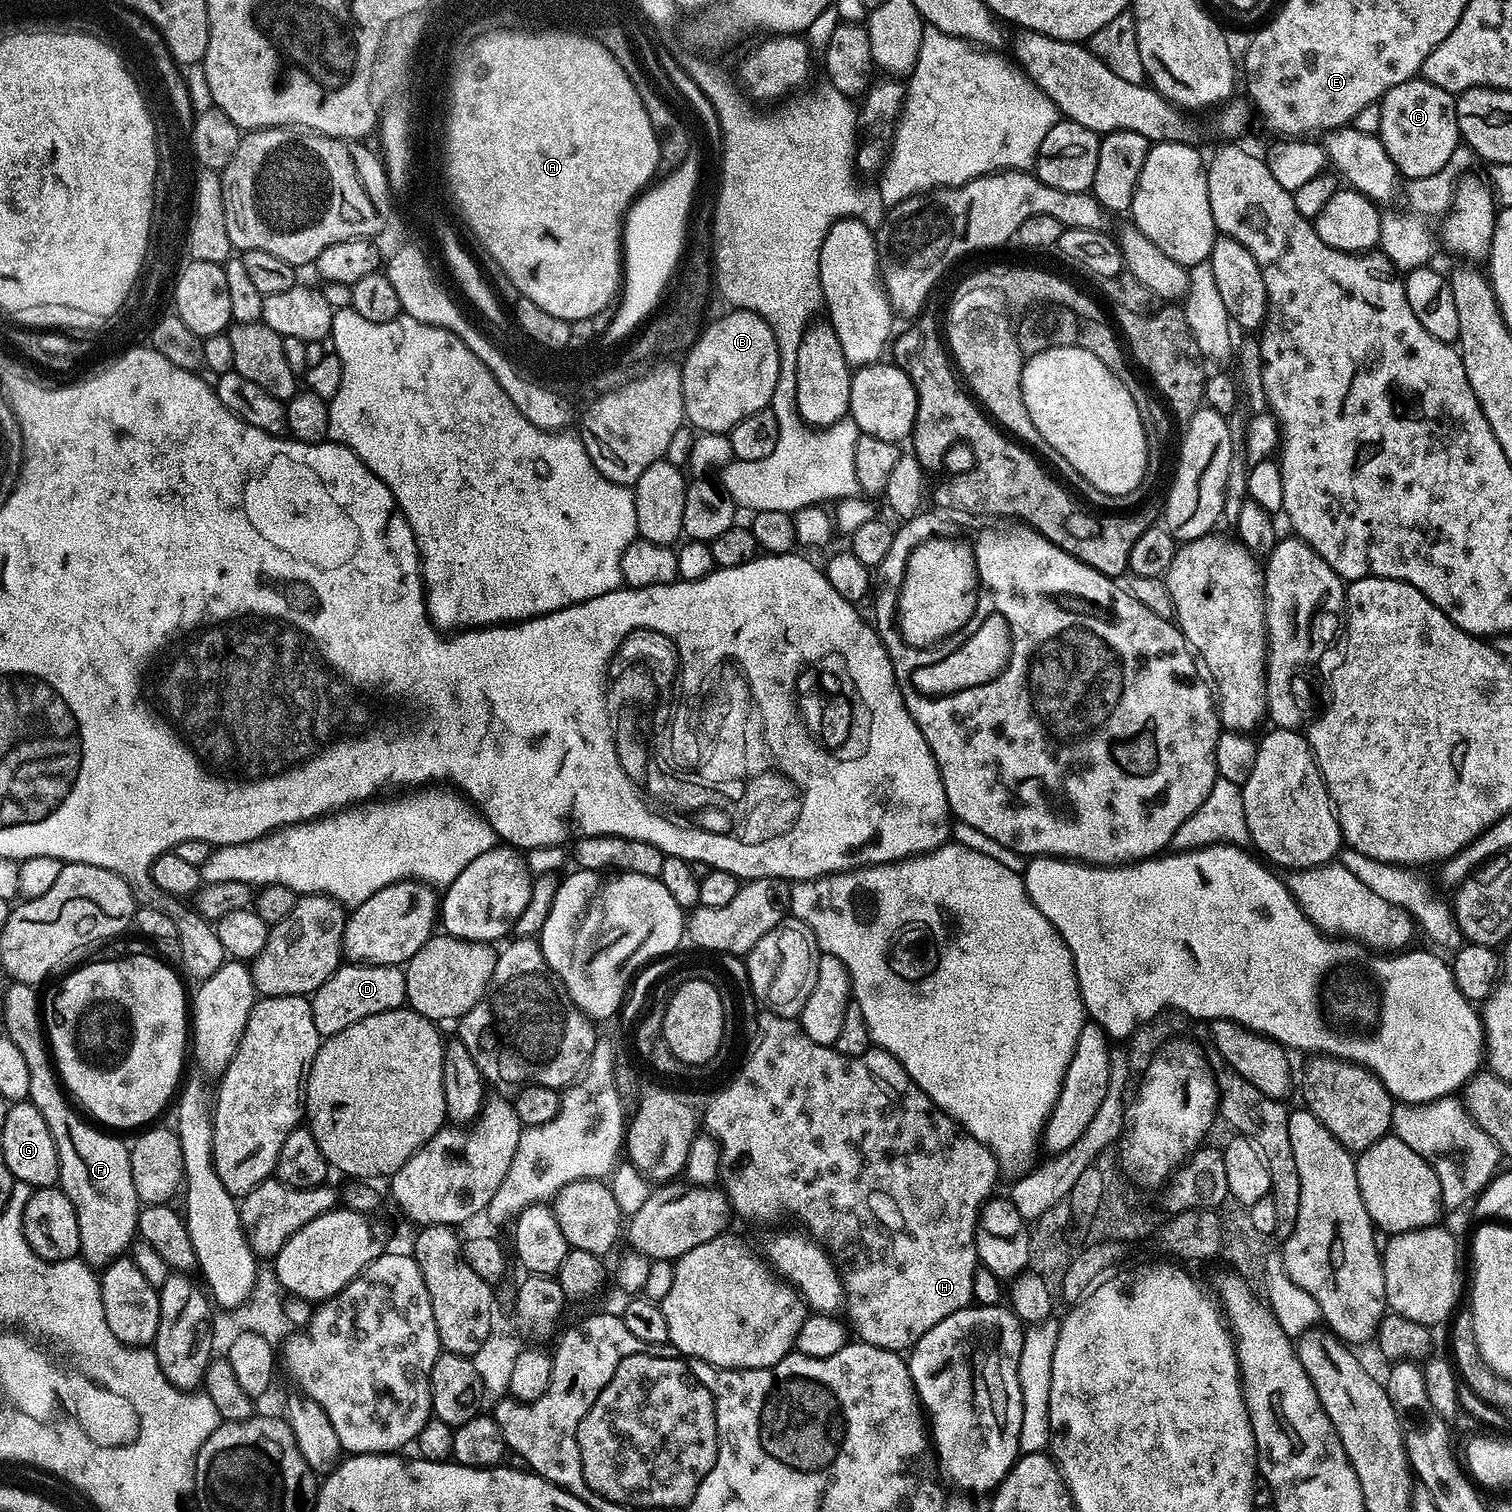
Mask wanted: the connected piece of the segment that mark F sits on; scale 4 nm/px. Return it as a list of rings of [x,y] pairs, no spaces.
[[[57,1075],[53,1080],[42,1080],[42,1078],[30,1080],[29,1087],[29,1103],[33,1104],[46,1119],[46,1126],[49,1127],[51,1136],[55,1140],[56,1149],[59,1152],[60,1179],[58,1184],[70,1198],[70,1202],[74,1206],[75,1216],[78,1218],[81,1257],[85,1263],[93,1268],[107,1267],[129,1249],[138,1232],[137,1218],[140,1203],[137,1198],[137,1191],[134,1189],[134,1180],[131,1177],[129,1147],[126,1142],[124,1144],[120,1139],[114,1137],[117,1135],[107,1131],[104,1131],[105,1133],[100,1132],[87,1119],[82,1120],[80,1118],[81,1113],[74,1106],[74,1109],[70,1106],[69,1097],[63,1090]]]

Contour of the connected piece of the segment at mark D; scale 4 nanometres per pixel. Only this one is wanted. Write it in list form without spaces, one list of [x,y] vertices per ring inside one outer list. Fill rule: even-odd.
[[[345,963],[330,979],[322,982],[310,999],[314,1030],[318,1030],[320,1037],[327,1038],[338,1034],[338,1030],[346,1030],[346,1026],[354,1026],[354,1022],[362,1022],[362,1018],[370,1018],[370,1014],[405,1007],[408,995],[404,970],[394,964]]]

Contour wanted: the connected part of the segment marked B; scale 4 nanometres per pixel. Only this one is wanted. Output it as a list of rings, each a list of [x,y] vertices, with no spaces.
[[[728,310],[712,325],[705,327],[695,344],[683,357],[682,390],[684,391],[684,415],[687,423],[701,433],[729,433],[742,418],[765,411],[771,402],[779,376],[779,346],[772,333],[772,327],[757,312]]]

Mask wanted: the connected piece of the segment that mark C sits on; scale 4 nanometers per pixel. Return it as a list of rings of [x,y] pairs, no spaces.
[[[1413,78],[1394,86],[1379,105],[1382,126],[1378,137],[1401,177],[1411,181],[1436,175],[1446,162],[1450,162],[1454,150],[1461,147],[1456,96],[1442,90],[1442,86],[1434,86],[1423,78]]]

